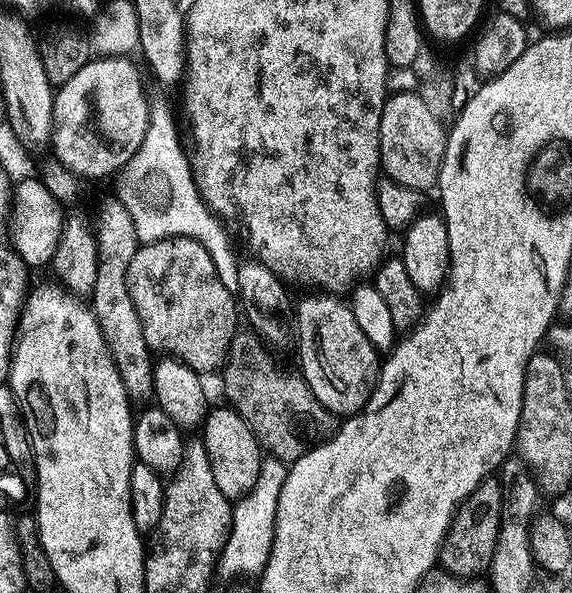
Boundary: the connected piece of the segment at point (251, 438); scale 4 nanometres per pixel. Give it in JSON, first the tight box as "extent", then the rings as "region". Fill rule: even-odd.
{"extent":[200,406,264,502],"region":[[[229,406],[211,407],[207,411],[201,425],[200,439],[206,447],[208,462],[212,466],[212,478],[216,478],[216,486],[220,486],[220,494],[224,494],[231,502],[241,499],[254,486],[260,474],[264,459],[258,439],[252,434],[248,422],[240,418],[240,414]]]}

